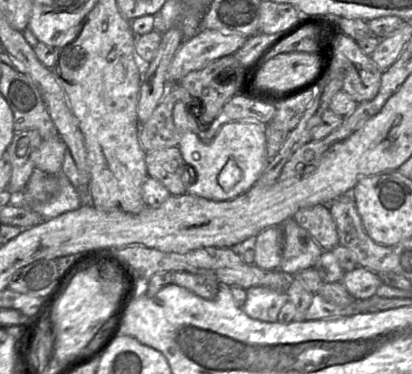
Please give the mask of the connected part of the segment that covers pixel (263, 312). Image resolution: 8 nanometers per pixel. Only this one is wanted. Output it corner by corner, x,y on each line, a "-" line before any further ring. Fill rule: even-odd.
254,286
246,290
247,299
242,307
251,318
264,322
277,322
278,315
289,301
287,293
281,293
264,286

